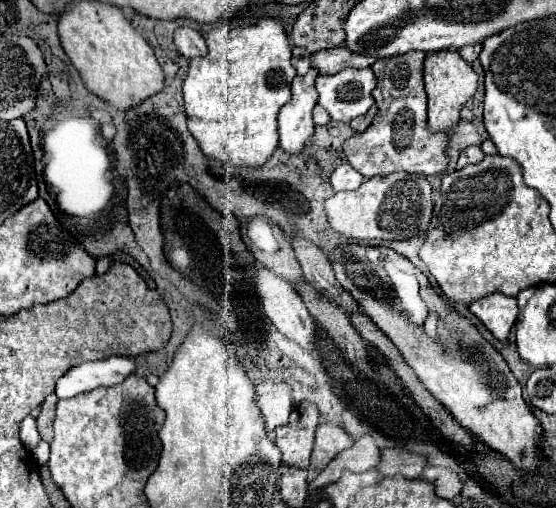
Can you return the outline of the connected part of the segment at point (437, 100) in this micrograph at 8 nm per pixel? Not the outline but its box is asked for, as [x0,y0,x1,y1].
[424,50,478,134]

